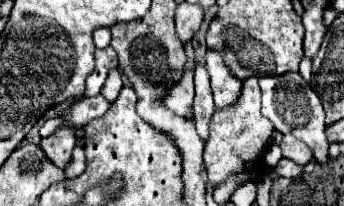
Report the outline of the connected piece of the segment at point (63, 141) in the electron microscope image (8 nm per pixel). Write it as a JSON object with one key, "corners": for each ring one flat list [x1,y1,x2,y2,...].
{"corners":[[59,129,55,135,41,139,41,149,47,153,47,159,57,165,57,167,65,167,71,159,71,151,75,147,75,133,71,129]]}

